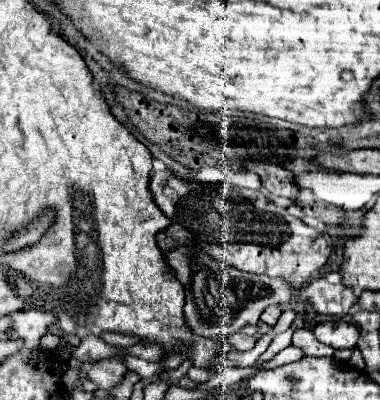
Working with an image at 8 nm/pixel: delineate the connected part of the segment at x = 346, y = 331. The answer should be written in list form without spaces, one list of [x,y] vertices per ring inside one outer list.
[[[343,320],[319,322],[311,328],[311,332],[319,342],[333,346],[333,348],[353,348],[357,346],[357,338],[359,338],[357,326],[351,322],[343,322]]]

